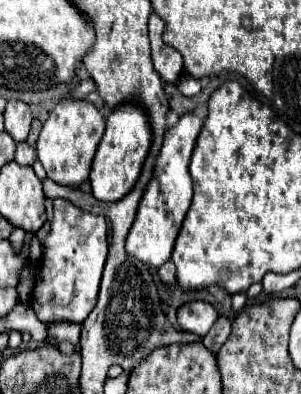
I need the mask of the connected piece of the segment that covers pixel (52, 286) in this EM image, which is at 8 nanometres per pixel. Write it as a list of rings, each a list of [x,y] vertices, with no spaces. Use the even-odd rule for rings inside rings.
[[[65,198],[53,200],[51,232],[43,244],[43,264],[31,300],[37,318],[45,324],[59,320],[81,324],[95,306],[105,258],[107,258],[105,218],[73,206]]]

